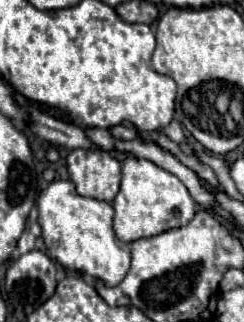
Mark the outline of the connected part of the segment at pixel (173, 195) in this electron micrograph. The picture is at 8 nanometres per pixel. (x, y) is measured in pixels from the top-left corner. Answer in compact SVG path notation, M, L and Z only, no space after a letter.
M128 156L122 162L120 192L112 202L114 206L114 232L122 242L134 242L140 238L158 236L162 232L186 226L196 214L196 202L188 194L186 186L170 172L158 168L150 160Z

